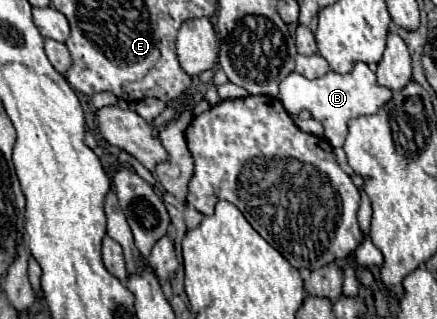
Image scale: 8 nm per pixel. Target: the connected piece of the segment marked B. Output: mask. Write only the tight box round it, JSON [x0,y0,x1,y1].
[278,62,392,148]

